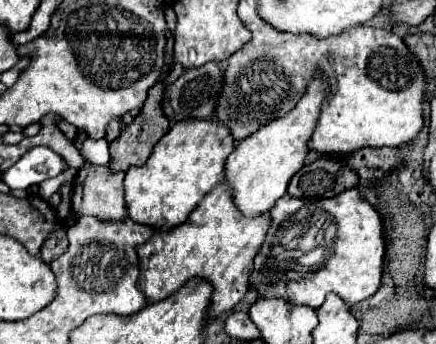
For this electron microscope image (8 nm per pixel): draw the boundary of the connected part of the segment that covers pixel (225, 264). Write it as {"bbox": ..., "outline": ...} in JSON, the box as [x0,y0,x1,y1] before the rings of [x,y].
{"bbox":[136,182,270,320],"outline":[[[220,182],[208,192],[208,196],[196,206],[184,224],[172,228],[170,232],[156,230],[154,238],[136,248],[140,258],[138,288],[152,304],[176,292],[186,280],[202,276],[210,280],[214,288],[214,300],[208,310],[208,320],[212,320],[214,316],[232,310],[248,292],[254,256],[262,246],[268,226],[270,214],[262,214],[258,218],[242,216],[234,204],[232,188]]]}

